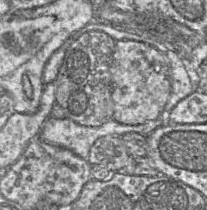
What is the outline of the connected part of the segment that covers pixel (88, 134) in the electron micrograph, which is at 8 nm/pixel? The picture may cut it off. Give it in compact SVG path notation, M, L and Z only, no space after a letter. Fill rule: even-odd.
M166 115L138 125L122 124L111 119L100 126L84 126L69 118L49 117L44 122L39 136L47 143L68 149L81 158L87 159L91 146L98 138L107 135L122 136L129 132L147 136L164 124L166 124Z

